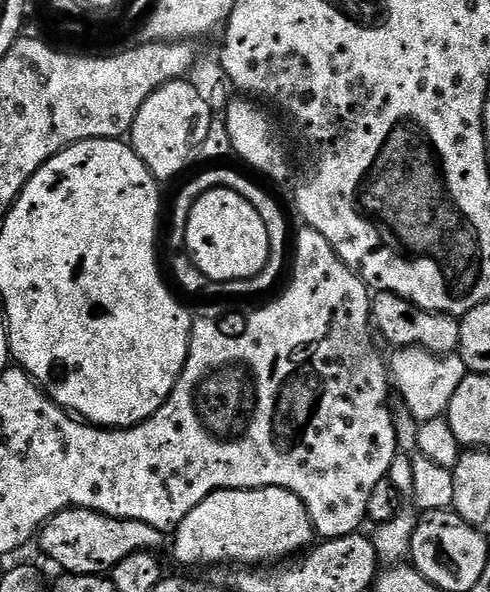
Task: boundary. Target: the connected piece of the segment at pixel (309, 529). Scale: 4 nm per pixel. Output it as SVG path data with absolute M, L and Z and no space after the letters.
M221 488L219 492L214 492L208 498L204 498L204 502L200 502L200 506L196 506L196 510L192 510L192 514L188 514L188 518L184 518L184 522L180 522L178 527L173 529L172 537L173 536L174 556L182 564L234 564L230 566L262 566L267 562L282 562L287 558L297 557L303 550L311 547L316 533L314 531L314 524L310 520L308 510L304 506L304 502L299 496L292 494L288 490L284 490L283 488Z

